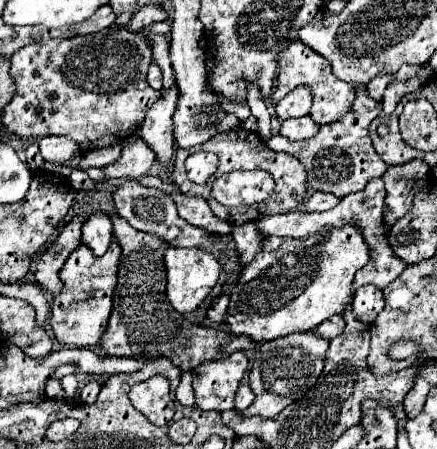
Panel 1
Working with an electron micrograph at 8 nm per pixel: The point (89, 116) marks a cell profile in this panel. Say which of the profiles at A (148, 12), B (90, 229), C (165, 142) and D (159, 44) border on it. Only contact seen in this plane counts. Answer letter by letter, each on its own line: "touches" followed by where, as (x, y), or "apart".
A: touches (132, 31)
B: apart
C: touches (147, 111)
D: touches (151, 48)

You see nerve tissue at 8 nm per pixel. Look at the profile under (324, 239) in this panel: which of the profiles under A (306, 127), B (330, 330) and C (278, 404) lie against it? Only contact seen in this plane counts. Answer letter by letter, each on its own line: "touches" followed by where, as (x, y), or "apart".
A: apart
B: touches (327, 319)
C: touches (285, 335)

